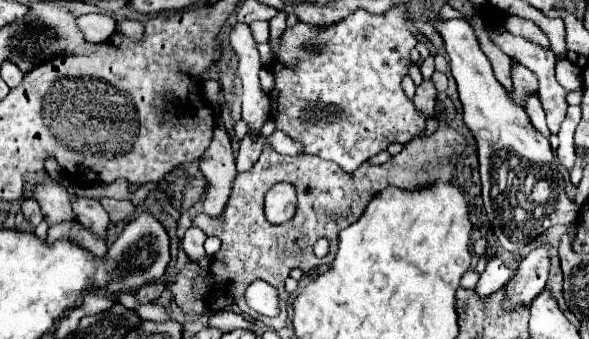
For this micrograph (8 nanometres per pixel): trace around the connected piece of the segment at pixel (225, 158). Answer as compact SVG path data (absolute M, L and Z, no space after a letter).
M221 119L215 125L211 145L199 159L199 171L203 173L207 181L203 211L211 215L213 219L219 219L223 217L223 211L227 207L227 199L231 195L231 187L237 175L235 155Z

